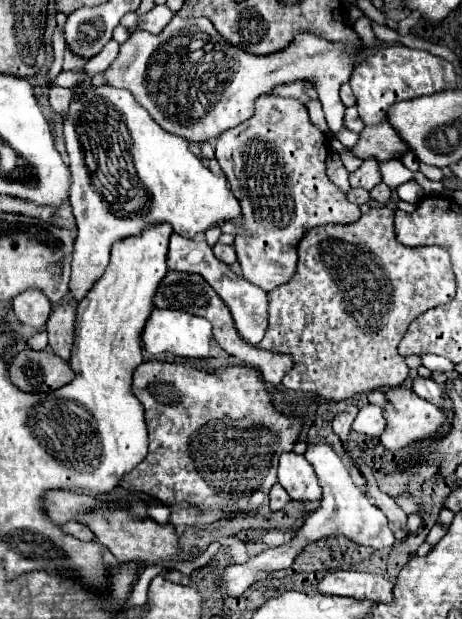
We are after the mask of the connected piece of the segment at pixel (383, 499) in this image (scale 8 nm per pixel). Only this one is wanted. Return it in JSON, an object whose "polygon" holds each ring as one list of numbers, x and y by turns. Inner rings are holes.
{"polygon":[[362,460,358,462,358,468,362,472,362,476,366,478,366,488,368,488,368,496,374,500,374,504,386,514,388,522,390,522,390,528,392,532,396,534,398,540,404,540,408,536,408,530,406,530,406,512,394,502,394,498,390,498,388,494,384,494,378,484,376,484,376,478,374,478,374,470,370,466,366,466]]}

